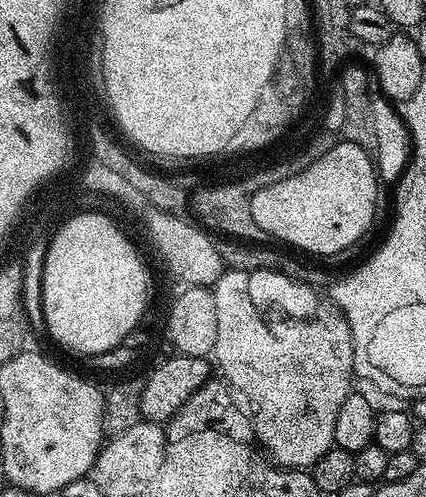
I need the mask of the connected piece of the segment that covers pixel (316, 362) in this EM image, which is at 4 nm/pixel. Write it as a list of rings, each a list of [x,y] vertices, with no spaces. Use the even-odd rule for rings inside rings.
[[[229,268],[227,271],[220,274],[220,278],[216,280],[215,285],[211,286],[212,294],[214,295],[214,308],[218,310],[218,339],[216,340],[216,347],[214,350],[214,365],[220,368],[219,376],[223,378],[223,380],[227,381],[229,386],[238,394],[239,400],[245,401],[246,403],[250,403],[250,413],[251,413],[251,421],[254,423],[255,430],[257,432],[256,441],[262,446],[263,452],[267,454],[269,458],[277,466],[286,468],[286,469],[298,469],[301,471],[311,470],[312,465],[314,463],[318,463],[318,459],[322,459],[322,455],[326,455],[326,451],[330,451],[334,447],[334,431],[336,430],[336,424],[338,423],[338,411],[342,411],[342,403],[346,403],[346,399],[348,398],[348,394],[353,392],[354,385],[352,385],[352,381],[354,382],[354,370],[352,367],[352,360],[354,359],[354,347],[352,346],[352,336],[350,335],[350,327],[346,323],[346,319],[340,313],[340,310],[336,308],[335,305],[332,304],[331,300],[319,297],[317,290],[313,288],[313,286],[305,285],[296,280],[295,277],[288,277],[286,274],[277,271],[275,268],[272,269],[232,269]]]

